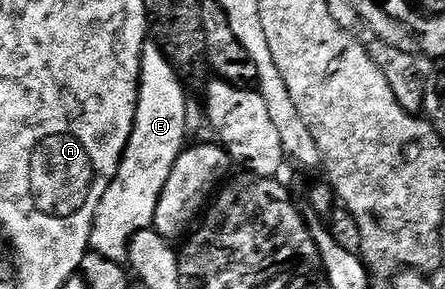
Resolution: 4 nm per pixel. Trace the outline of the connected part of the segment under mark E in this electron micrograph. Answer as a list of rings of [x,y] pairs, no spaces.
[[[153,41],[146,42],[142,50],[142,79],[138,83],[134,132],[124,149],[120,169],[96,209],[92,225],[92,250],[112,261],[125,264],[132,236],[154,226],[156,207],[164,193],[164,185],[168,185],[168,173],[172,173],[172,165],[176,165],[188,143],[185,123],[188,95],[185,89],[183,80],[166,60],[161,47]]]

